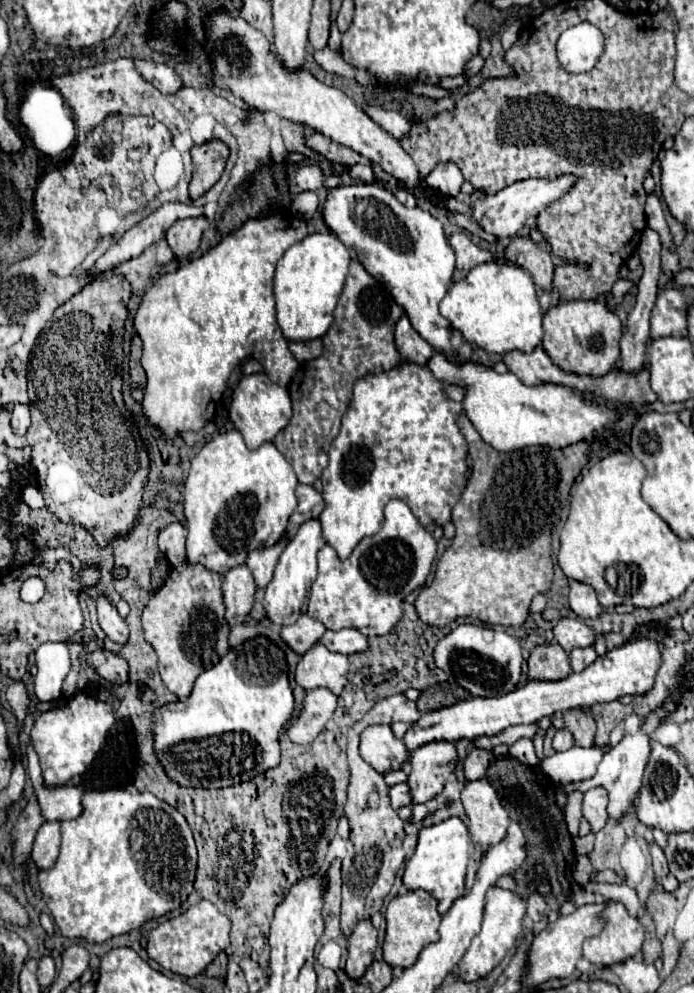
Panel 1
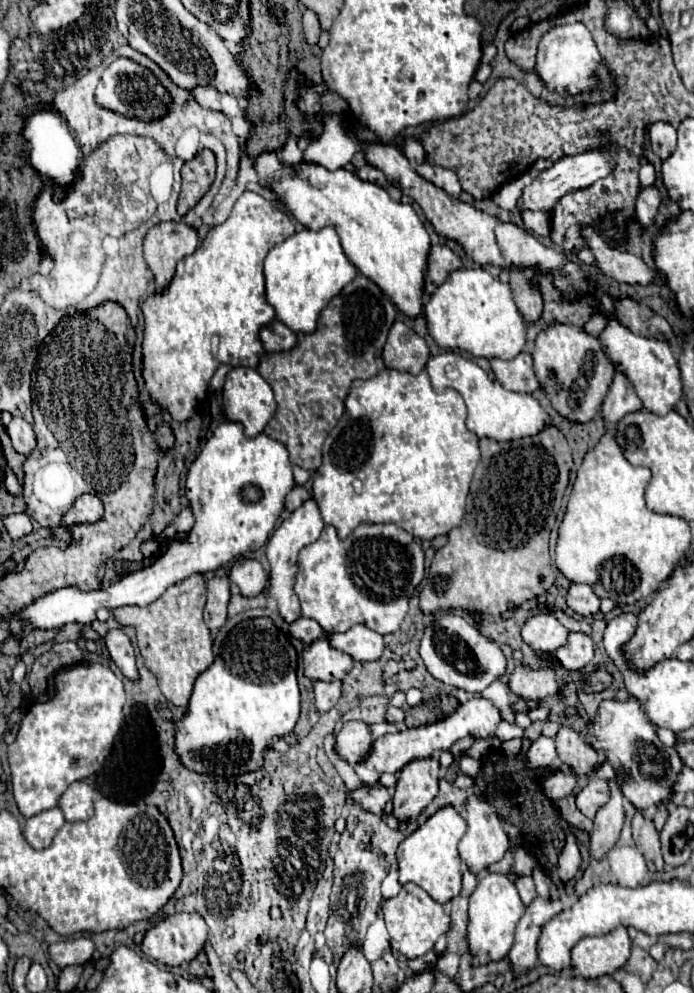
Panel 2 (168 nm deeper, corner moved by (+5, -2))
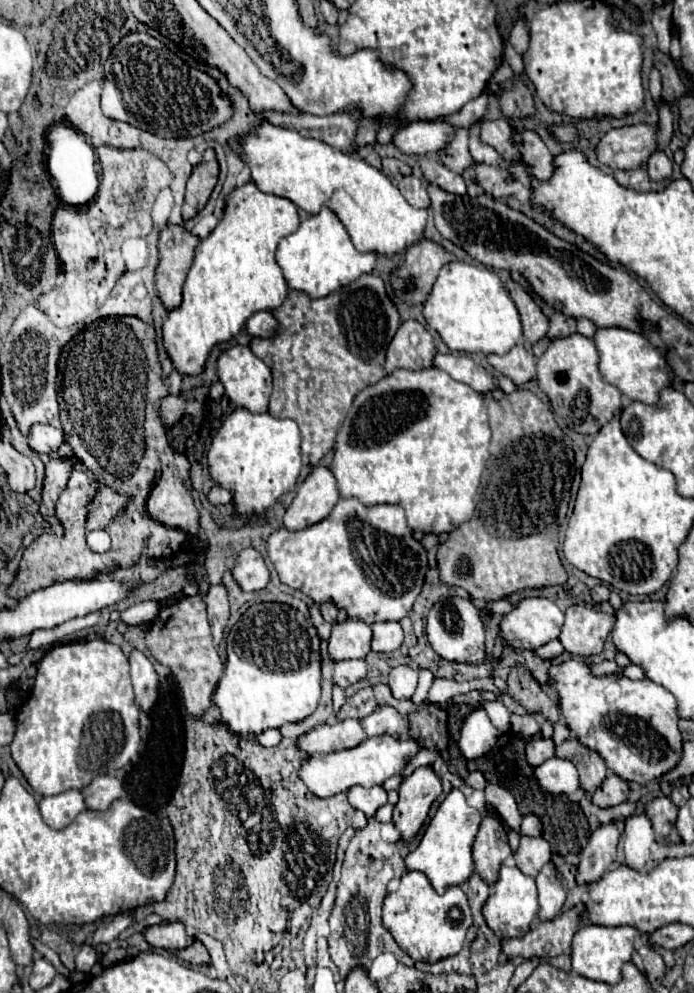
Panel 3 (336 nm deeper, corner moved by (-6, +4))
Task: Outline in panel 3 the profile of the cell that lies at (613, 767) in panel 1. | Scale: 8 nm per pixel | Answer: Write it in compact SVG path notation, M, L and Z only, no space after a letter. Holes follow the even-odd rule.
M619 820L599 826L591 834L587 846L579 852L579 866L577 866L577 874L575 874L577 884L593 884L603 876L603 872L609 868L609 864L615 862L619 836L621 836Z

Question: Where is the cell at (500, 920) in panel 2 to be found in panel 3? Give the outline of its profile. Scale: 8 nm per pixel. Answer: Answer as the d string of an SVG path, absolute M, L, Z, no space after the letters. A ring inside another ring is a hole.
M503 864L501 866L501 874L499 880L493 884L493 894L489 896L485 908L483 908L483 916L487 926L501 938L501 940L509 940L509 938L517 938L529 932L533 918L539 912L539 902L537 902L537 886L535 886L535 878L525 876L517 866L513 864Z

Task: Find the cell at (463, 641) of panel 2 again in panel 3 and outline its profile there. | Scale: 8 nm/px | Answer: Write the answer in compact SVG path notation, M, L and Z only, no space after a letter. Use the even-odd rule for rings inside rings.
M449 596L447 600L435 602L427 618L427 636L433 650L445 660L455 660L461 664L479 664L479 662L485 662L487 658L483 622L471 598Z

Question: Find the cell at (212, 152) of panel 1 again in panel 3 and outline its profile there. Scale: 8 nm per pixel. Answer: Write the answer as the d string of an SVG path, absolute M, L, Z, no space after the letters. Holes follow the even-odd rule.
M207 148L203 152L203 162L193 168L193 174L187 182L187 192L185 192L185 204L183 204L183 220L189 220L197 216L203 206L207 204L219 176L219 164L215 158L215 152Z

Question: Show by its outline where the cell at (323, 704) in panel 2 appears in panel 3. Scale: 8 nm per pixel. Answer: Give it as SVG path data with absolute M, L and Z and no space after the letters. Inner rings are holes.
M341 660L341 662L335 662L333 682L341 688L349 688L351 684L363 680L365 674L367 674L365 660Z

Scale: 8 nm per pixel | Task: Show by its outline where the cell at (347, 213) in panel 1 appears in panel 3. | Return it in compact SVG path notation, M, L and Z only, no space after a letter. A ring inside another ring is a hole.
M269 120L259 122L239 138L231 138L229 146L249 166L251 178L261 192L289 198L309 214L317 214L323 204L329 206L361 252L373 250L391 256L423 236L427 210L409 206L399 188L359 156L343 154L321 140L305 138L297 130L275 126Z

